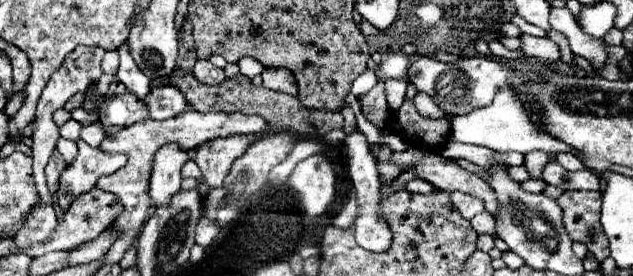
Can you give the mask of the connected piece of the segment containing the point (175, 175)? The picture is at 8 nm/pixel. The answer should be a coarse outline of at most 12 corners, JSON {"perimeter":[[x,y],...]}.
{"perimeter":[[176,143],[154,155],[150,197],[166,205],[180,189],[180,169],[190,161]]}

